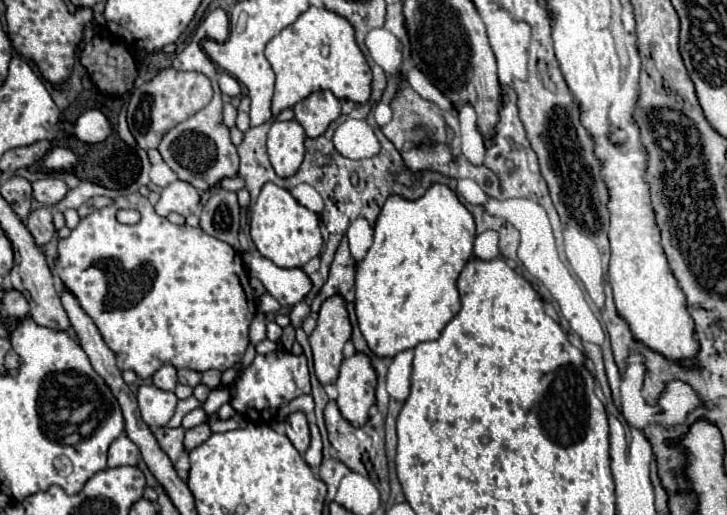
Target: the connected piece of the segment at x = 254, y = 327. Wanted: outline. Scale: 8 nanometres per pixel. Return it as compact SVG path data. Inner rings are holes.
M257 313L249 328L249 340L253 345L266 338L266 318L262 313Z

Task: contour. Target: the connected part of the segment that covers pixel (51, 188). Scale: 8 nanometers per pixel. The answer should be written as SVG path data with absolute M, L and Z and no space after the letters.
M43 178L33 182L33 198L45 206L55 206L67 194L67 184L57 178Z

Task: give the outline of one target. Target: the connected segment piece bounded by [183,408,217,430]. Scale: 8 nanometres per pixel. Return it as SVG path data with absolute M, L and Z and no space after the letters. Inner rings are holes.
M195 408L193 412L189 412L185 418L183 418L183 428L193 428L197 424L209 424L211 420L217 420L217 412L213 416L205 416L205 410L203 408Z

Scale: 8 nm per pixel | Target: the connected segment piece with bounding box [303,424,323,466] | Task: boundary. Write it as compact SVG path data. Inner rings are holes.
M311 424L311 444L307 448L307 452L303 454L303 458L307 460L309 466L319 466L321 464L321 436L319 436L319 430L315 424Z

